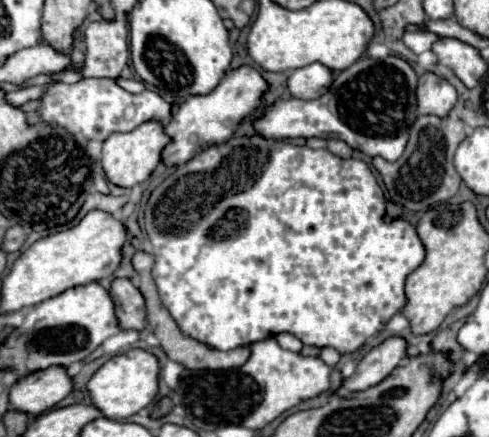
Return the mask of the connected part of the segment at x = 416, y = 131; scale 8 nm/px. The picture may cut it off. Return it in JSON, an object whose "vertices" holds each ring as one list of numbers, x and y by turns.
{"vertices":[[419,116,413,124,409,144,403,156,397,162,385,162,383,158,373,158,373,166,381,174,385,188,391,200,407,210,423,212,437,202,445,202,457,194,461,176,453,166,453,156,457,144,465,140,465,124,453,118,437,118,437,116]]}

